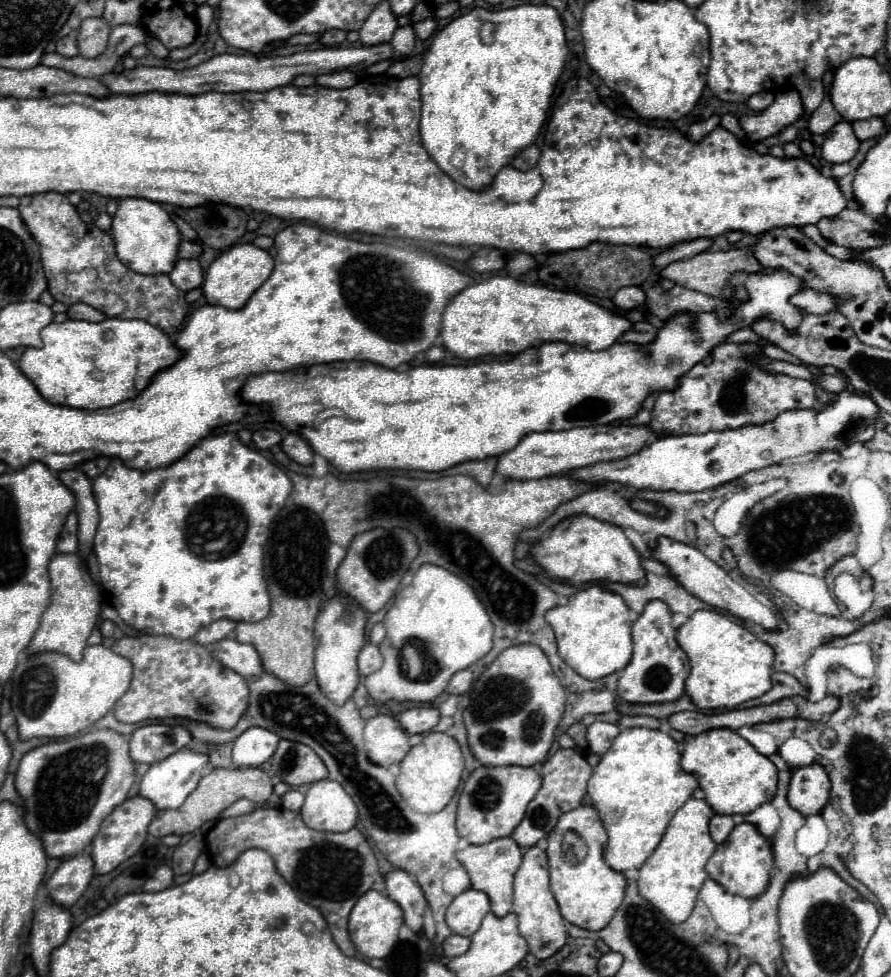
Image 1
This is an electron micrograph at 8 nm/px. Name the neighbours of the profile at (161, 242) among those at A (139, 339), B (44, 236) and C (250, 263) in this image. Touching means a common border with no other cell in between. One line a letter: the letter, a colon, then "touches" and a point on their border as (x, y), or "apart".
A: apart
B: touches (126, 265)
C: apart

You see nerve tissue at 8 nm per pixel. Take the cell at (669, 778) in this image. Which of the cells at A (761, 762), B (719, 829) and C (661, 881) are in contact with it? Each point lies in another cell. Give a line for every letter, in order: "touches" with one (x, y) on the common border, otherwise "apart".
A: touches (687, 771)
B: apart
C: touches (665, 829)

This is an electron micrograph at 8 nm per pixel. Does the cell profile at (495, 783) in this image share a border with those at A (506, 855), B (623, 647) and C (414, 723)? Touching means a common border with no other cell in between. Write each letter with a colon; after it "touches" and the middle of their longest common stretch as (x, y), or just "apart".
A: touches (490, 840)
B: apart
C: apart

